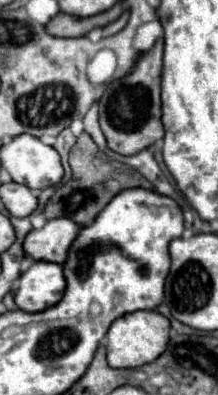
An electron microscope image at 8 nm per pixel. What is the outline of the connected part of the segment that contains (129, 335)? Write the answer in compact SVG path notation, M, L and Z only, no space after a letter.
M134 311L118 317L106 333L106 359L110 367L142 367L158 359L170 339L170 321L156 311Z

